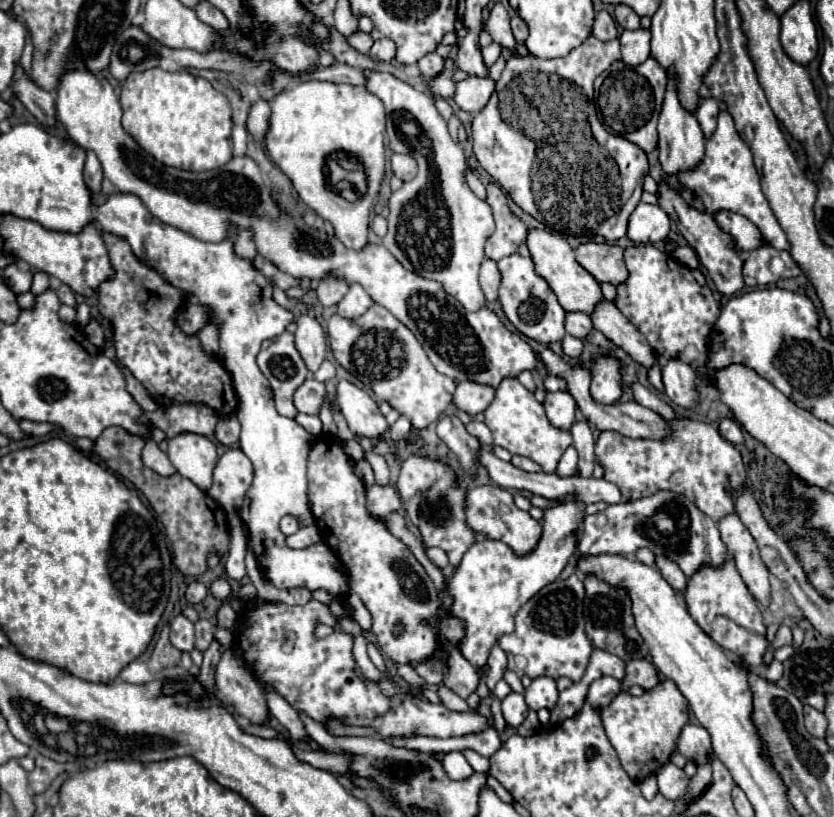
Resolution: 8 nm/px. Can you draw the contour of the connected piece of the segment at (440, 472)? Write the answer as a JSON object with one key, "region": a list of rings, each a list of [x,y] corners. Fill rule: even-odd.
{"region":[[[409,457],[403,463],[397,487],[403,499],[403,509],[407,511],[409,519],[419,527],[427,547],[443,549],[449,555],[451,569],[457,567],[465,551],[473,545],[473,531],[465,523],[465,511],[463,511],[465,491],[459,487],[453,471],[437,461],[429,461],[423,457]]]}

